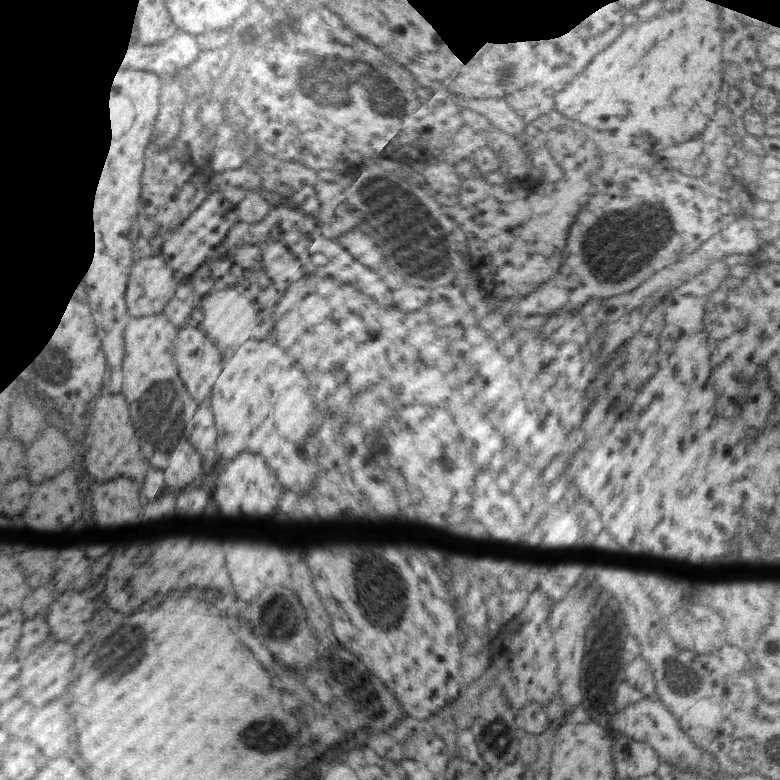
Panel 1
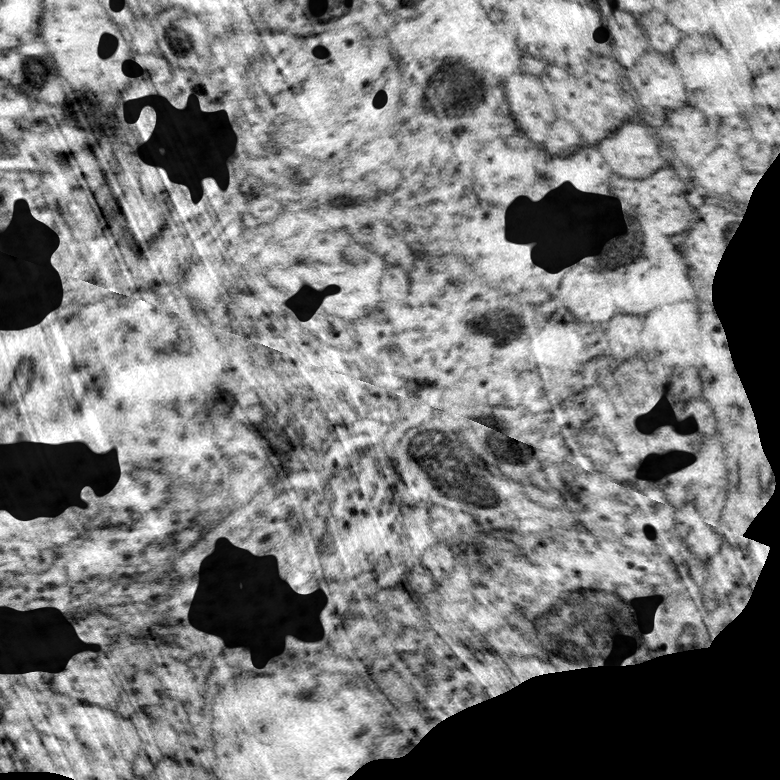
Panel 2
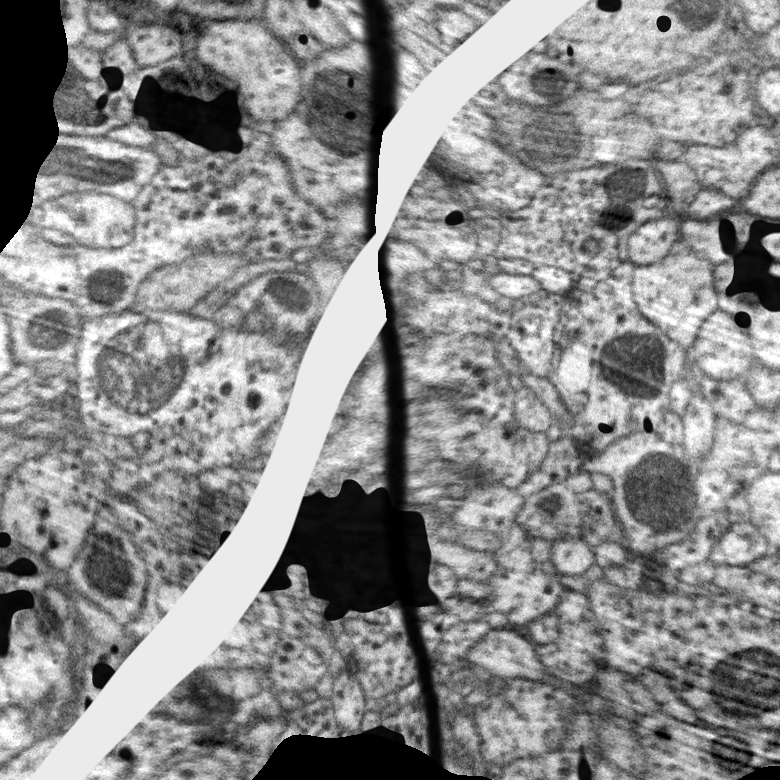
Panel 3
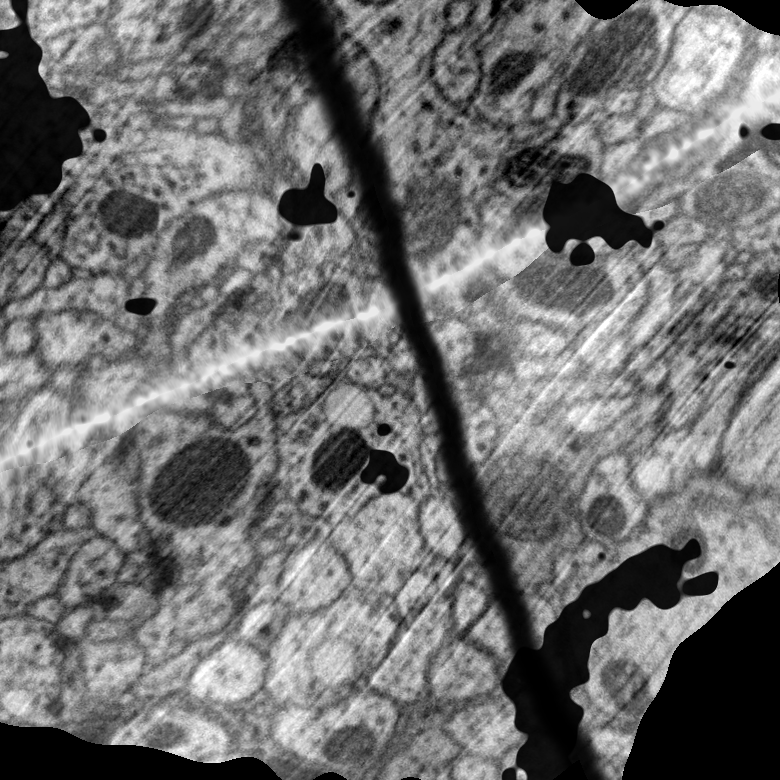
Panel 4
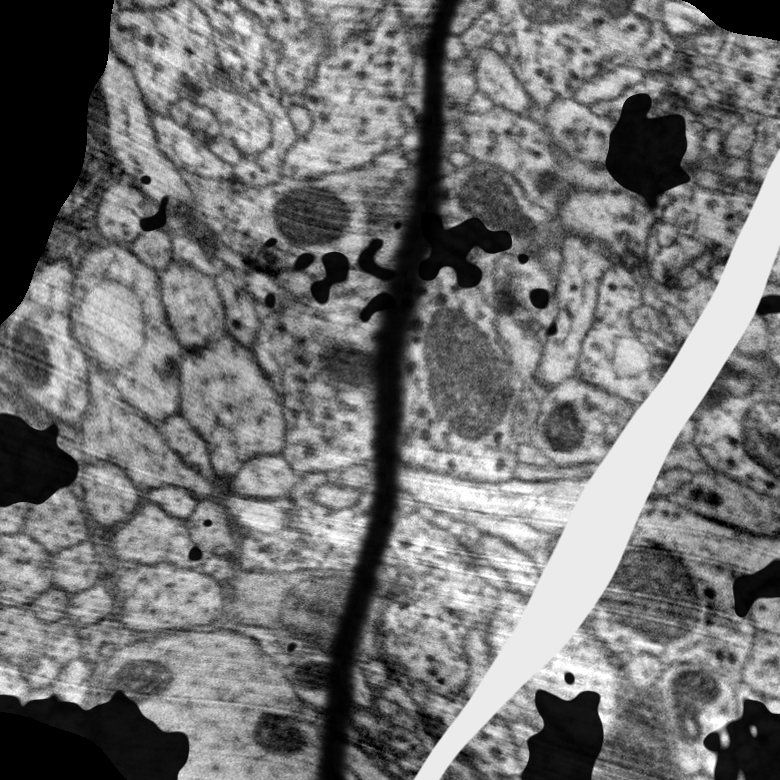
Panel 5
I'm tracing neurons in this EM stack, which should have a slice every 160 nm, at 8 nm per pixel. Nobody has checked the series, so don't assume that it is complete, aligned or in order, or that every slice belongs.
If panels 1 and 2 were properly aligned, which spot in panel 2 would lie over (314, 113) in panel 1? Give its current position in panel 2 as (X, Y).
(595, 586)

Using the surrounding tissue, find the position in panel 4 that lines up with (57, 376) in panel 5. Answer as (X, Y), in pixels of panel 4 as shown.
(371, 719)

